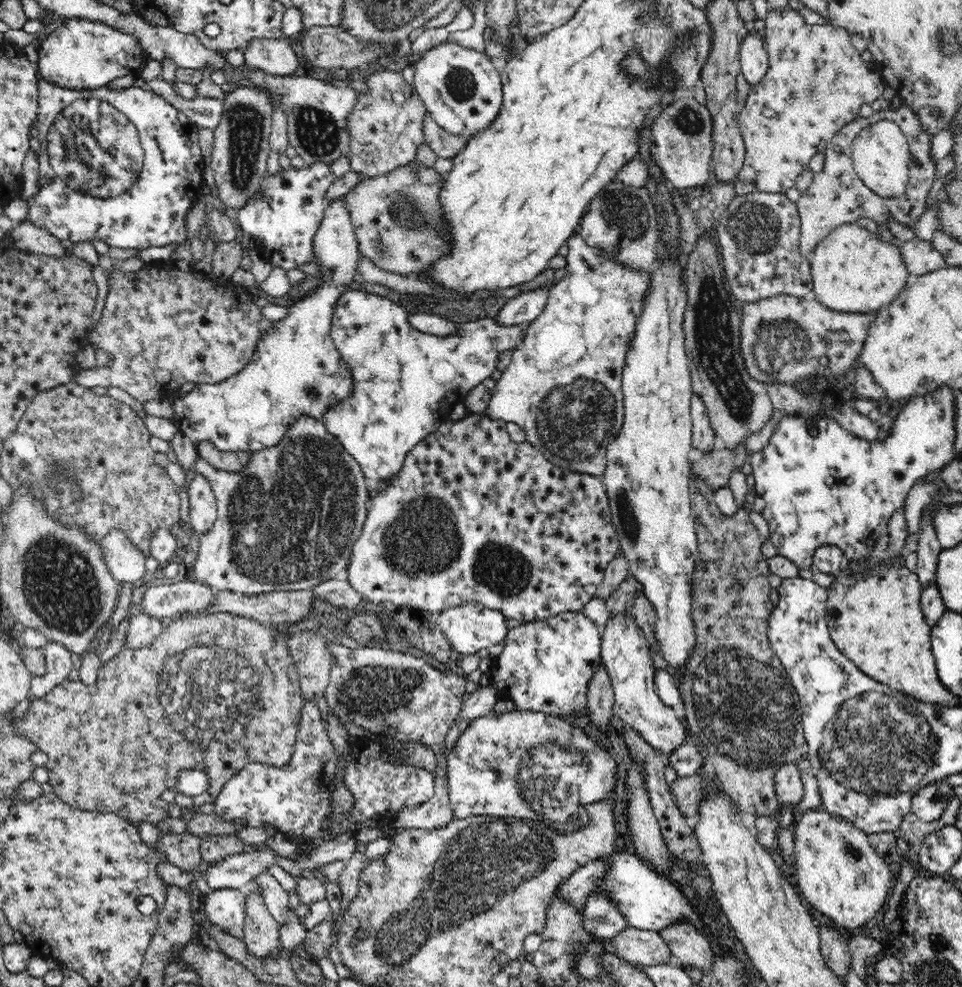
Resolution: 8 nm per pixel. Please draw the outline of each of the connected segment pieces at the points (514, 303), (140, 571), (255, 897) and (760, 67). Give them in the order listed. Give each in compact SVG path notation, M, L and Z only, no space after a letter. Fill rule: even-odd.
M537 288L530 292L522 292L515 298L504 302L503 307L494 317L496 325L527 326L534 322L545 309L549 288Z
M112 529L100 546L108 571L118 583L135 586L149 578L145 567L147 557L121 530Z
M252 891L245 901L247 909L242 940L248 953L256 958L280 954L279 926L262 895Z
M752 30L742 41L740 63L741 74L749 83L749 86L758 86L764 80L769 68L767 48L764 46L762 39L760 39L760 35Z

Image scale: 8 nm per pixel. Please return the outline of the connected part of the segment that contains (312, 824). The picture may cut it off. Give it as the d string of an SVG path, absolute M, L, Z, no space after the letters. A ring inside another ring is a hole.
M303 702L297 741L289 763L278 769L262 763L251 762L246 768L240 769L217 796L214 802L214 814L223 818L225 822L244 818L248 819L251 825L268 824L295 842L309 840L309 842L321 843L322 836L324 836L322 824L331 814L330 802L332 802L337 766L336 751L334 751L334 745L328 737L327 727L320 719L320 710L316 707L316 703Z

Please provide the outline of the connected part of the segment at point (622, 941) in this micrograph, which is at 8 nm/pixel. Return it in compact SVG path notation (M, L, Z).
M630 927L618 933L613 946L619 958L632 965L656 966L675 962L668 943L658 932Z

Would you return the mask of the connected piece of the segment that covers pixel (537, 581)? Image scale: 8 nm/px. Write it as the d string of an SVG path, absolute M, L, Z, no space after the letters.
M484 412L468 414L457 421L448 420L442 423L435 433L429 434L406 455L400 472L391 480L392 486L371 498L372 506L367 511L362 533L354 542L344 577L360 597L364 597L370 603L391 603L398 607L408 606L434 614L454 606L478 603L490 610L500 611L514 624L541 621L562 612L583 611L584 606L590 600L594 600L598 586L605 578L606 568L620 552L602 478L574 470L564 470L552 464L527 440L515 443L508 434L507 424L504 421L490 419Z

